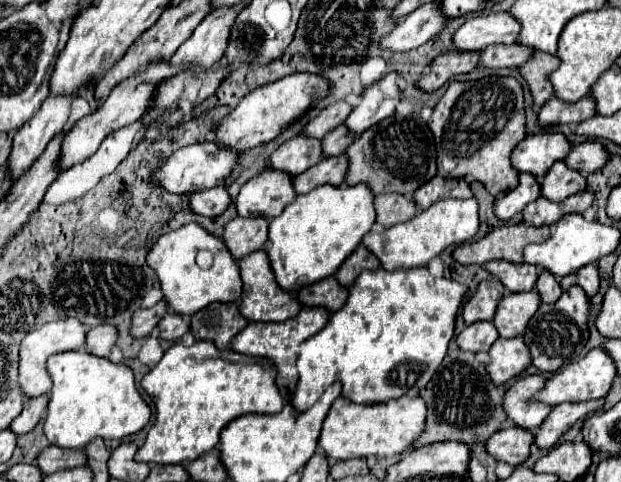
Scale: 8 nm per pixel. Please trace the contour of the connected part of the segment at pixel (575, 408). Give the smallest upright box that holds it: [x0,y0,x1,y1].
[535,398,605,448]

